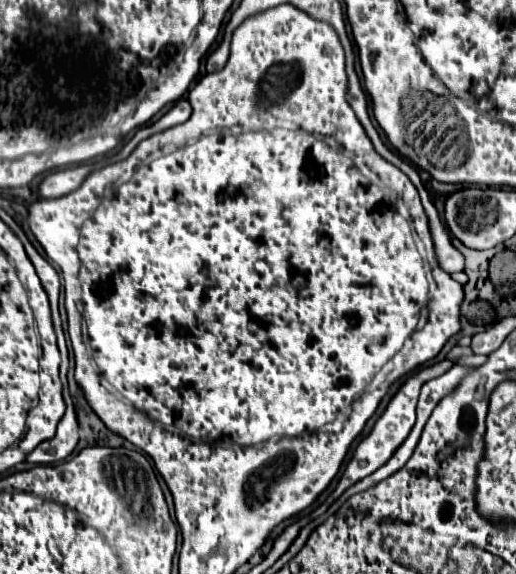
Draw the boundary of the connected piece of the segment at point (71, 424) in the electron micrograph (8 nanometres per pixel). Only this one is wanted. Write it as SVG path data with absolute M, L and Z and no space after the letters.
M68 400L68 408L64 418L58 424L56 436L52 440L42 442L40 446L36 446L30 454L28 454L28 462L32 464L54 464L64 460L66 456L72 454L72 450L78 444L78 420L76 420L76 412L72 408L72 402Z

